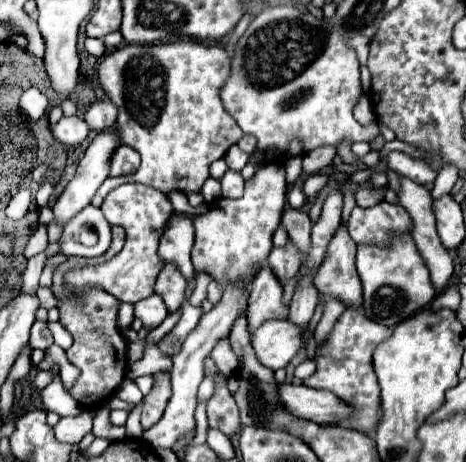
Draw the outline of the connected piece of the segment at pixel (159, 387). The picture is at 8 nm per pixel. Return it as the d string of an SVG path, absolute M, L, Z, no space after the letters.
M156 372L154 376L154 386L152 392L144 398L144 410L142 410L142 426L150 428L156 424L170 398L170 372Z

